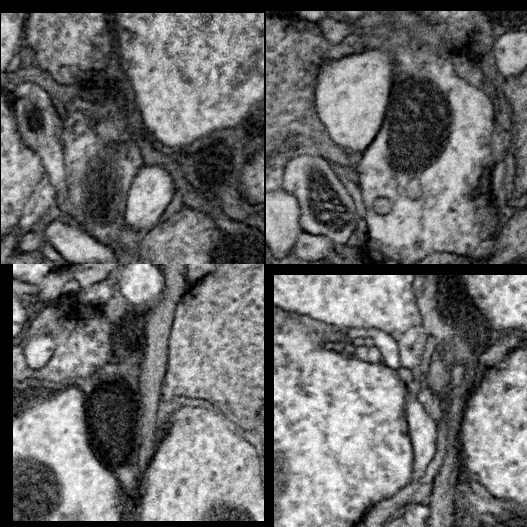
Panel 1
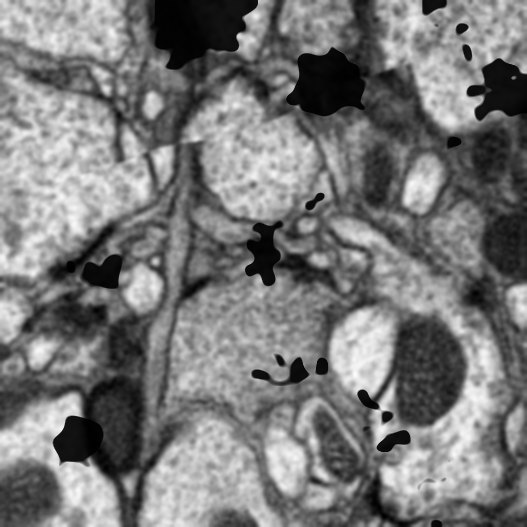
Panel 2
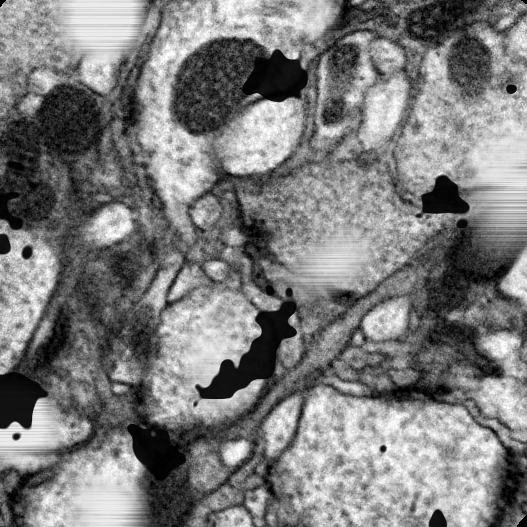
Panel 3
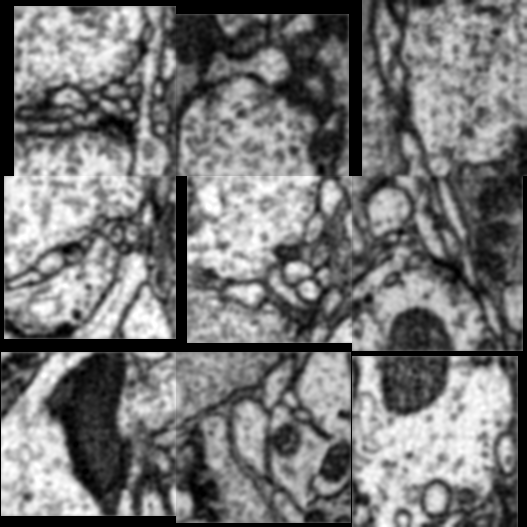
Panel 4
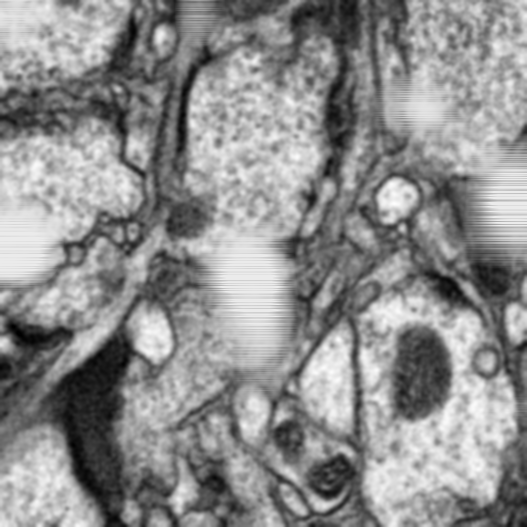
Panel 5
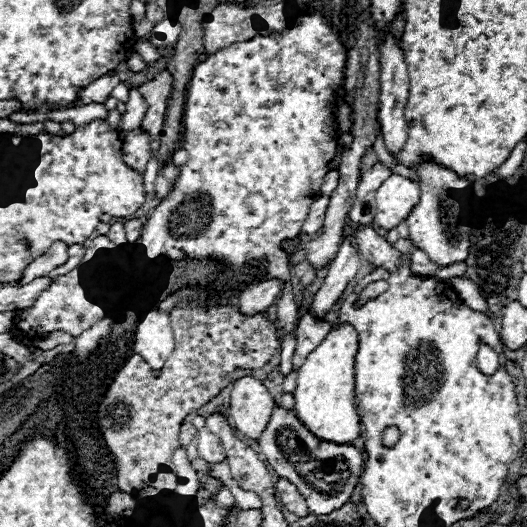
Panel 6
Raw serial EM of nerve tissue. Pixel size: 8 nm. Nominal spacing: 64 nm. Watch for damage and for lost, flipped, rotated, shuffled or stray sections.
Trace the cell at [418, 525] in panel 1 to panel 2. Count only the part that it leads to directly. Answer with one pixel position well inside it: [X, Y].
[155, 234]

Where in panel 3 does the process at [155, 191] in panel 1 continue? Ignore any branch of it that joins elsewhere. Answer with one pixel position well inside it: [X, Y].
[113, 222]

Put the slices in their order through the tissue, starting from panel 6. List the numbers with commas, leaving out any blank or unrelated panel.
6, 5, 4, 3, 2, 1

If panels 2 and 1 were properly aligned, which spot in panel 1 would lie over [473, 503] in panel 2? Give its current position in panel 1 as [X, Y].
[462, 254]

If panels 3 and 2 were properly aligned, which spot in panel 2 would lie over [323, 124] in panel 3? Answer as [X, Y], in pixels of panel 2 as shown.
[320, 405]

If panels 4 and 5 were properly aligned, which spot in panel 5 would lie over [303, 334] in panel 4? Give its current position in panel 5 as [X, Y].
[296, 331]

